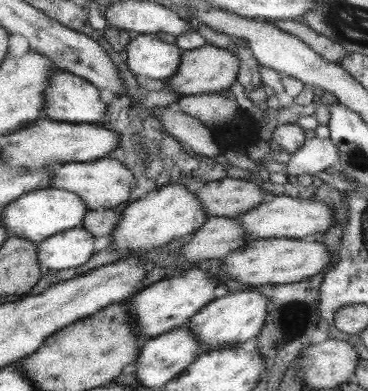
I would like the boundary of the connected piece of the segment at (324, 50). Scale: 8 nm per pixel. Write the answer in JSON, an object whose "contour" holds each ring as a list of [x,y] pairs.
{"contour":[[[267,19],[264,21],[268,22],[268,24],[273,24],[276,28],[286,31],[287,33],[299,38],[316,54],[319,54],[328,62],[336,62],[346,53],[346,51],[344,51],[338,43],[330,41],[328,37],[324,37],[324,35],[320,35],[320,33],[318,34],[315,31],[312,31],[312,29],[310,29],[307,25],[298,21],[291,19],[286,19],[284,21]]]}

